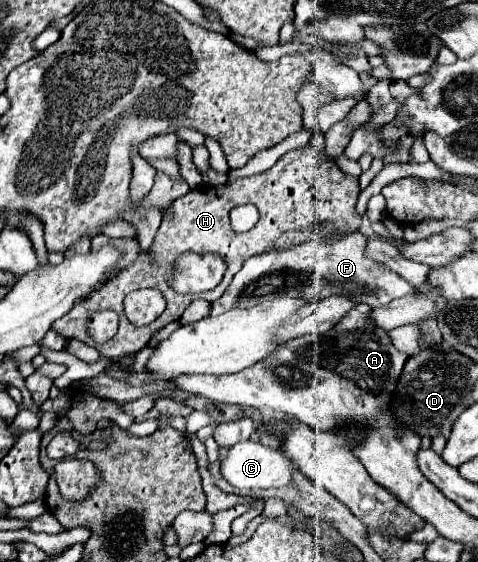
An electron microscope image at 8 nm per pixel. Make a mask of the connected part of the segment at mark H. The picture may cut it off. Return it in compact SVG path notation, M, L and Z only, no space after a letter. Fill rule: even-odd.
M311 146L291 150L271 170L265 170L263 174L257 174L257 176L241 178L231 186L225 184L221 188L215 188L215 192L213 190L191 190L189 194L177 198L171 204L169 214L163 214L163 222L155 236L151 254L141 254L141 258L137 258L133 266L129 266L127 270L119 272L109 282L105 282L99 292L95 292L87 300L79 302L71 312L65 314L65 318L59 318L57 322L53 322L51 328L59 330L59 334L63 334L65 338L75 338L89 346L95 346L101 352L101 356L105 356L105 358L135 354L149 344L149 338L153 332L157 332L159 328L163 328L165 324L169 324L173 320L179 320L183 316L185 308L197 298L197 294L177 294L171 286L171 278L175 272L175 260L181 254L211 252L211 254L217 254L223 258L223 262L227 264L223 280L213 290L201 294L207 302L215 302L217 298L223 296L231 278L235 276L235 272L239 272L239 268L243 266L243 262L247 258L263 254L271 246L275 246L275 250L283 250L287 246L305 242L305 240L325 240L329 236L321 234L317 230L319 224L323 224L323 222L345 220L347 232L359 230L361 220L355 216L355 202L357 202L359 192L361 190L359 190L359 184L355 178L345 176L325 152L317 152ZM239 204L255 204L261 214L255 228L251 228L249 232L243 232L243 234L235 232L229 224L229 210ZM141 288L157 288L165 296L167 308L155 322L137 328L123 314L123 298L129 292L141 290ZM101 310L119 312L119 330L105 344L97 344L87 334L87 320L95 312L101 312Z

